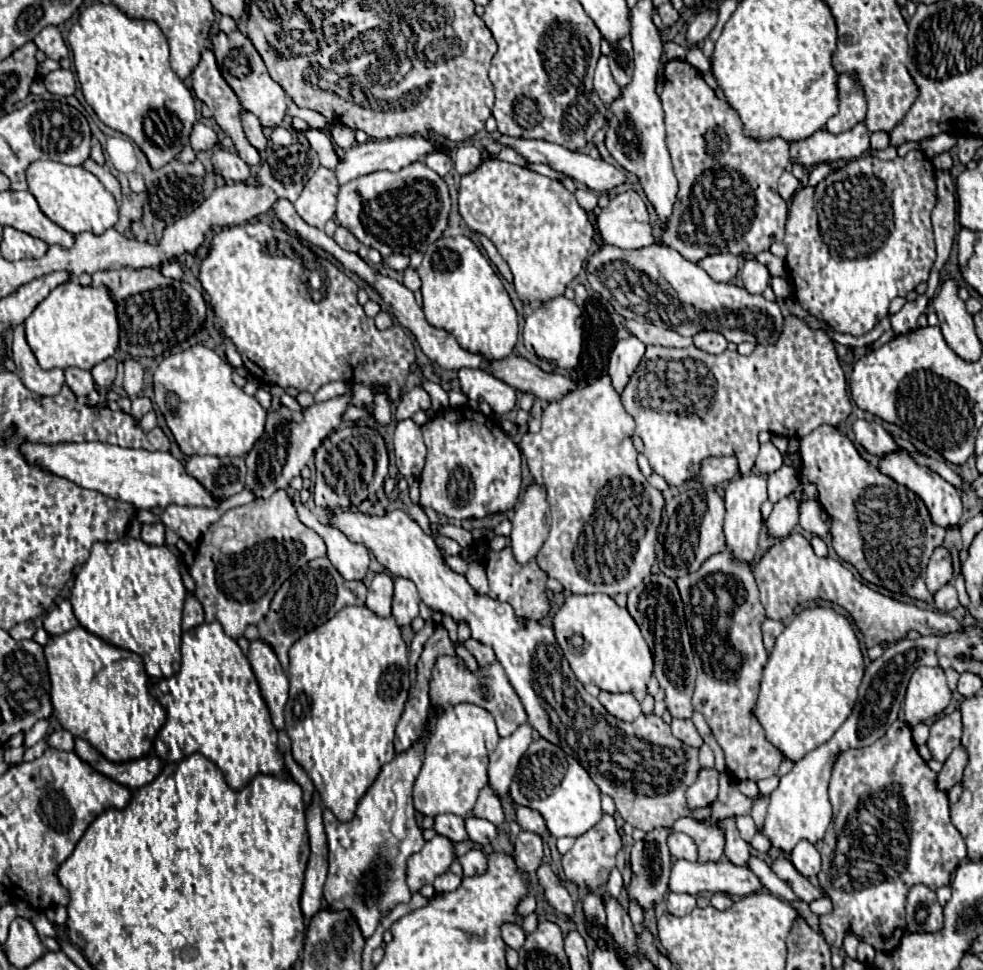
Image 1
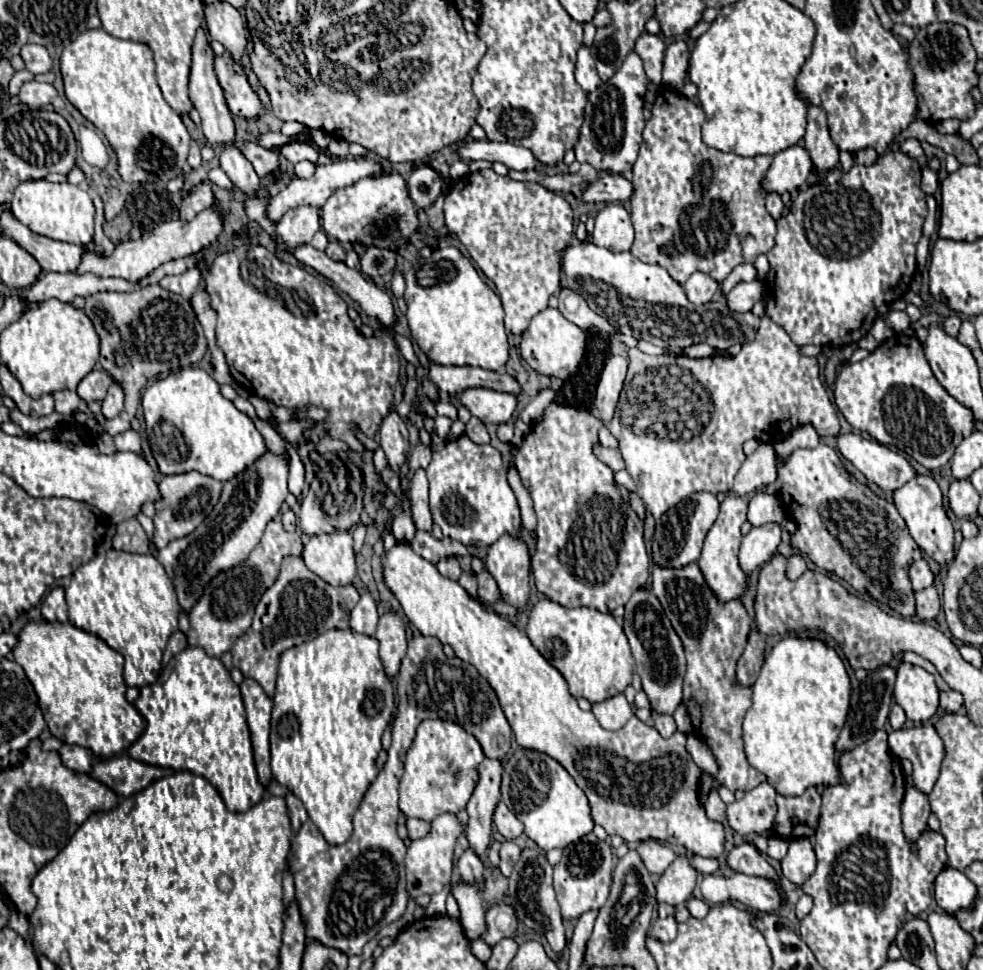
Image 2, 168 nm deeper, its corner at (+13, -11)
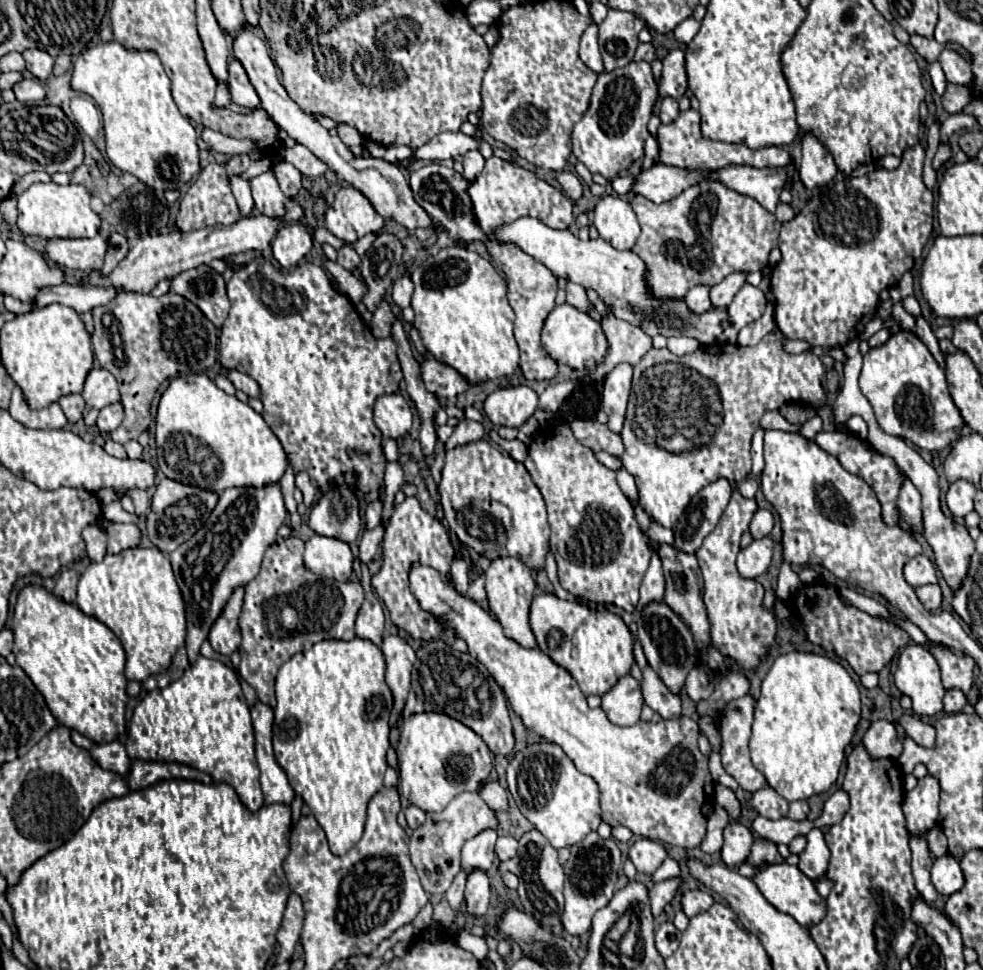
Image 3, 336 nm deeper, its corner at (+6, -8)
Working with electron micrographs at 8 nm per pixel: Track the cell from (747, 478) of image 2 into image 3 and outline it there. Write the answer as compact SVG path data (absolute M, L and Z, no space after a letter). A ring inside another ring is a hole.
M745 479L745 481L741 481L739 483L739 493L743 495L743 497L747 497L747 499L751 499L755 493L757 493L757 489L759 489L759 483L755 481L755 479Z

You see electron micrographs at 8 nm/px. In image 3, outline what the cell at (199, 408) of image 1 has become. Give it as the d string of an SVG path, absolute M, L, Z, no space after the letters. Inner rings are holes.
M203 373L177 377L169 383L165 393L161 395L155 423L159 469L169 479L185 485L195 485L221 495L227 487L265 487L279 483L285 469L289 467L289 459L283 451L283 445L279 443L271 427L263 421L263 417L255 413L247 403L241 403L237 397L221 391Z

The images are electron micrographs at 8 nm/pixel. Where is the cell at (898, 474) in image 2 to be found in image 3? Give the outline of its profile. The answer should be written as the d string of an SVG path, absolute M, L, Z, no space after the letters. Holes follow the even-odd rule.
M905 479L903 487L901 487L901 493L897 500L897 506L903 519L907 521L907 525L911 527L913 533L923 533L923 511L921 508L921 494L915 485Z

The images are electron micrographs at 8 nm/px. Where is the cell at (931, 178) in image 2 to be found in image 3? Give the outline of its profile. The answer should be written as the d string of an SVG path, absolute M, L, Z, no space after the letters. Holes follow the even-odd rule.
M939 143L939 149L933 159L933 169L939 169L947 159L951 157L951 145L949 143Z

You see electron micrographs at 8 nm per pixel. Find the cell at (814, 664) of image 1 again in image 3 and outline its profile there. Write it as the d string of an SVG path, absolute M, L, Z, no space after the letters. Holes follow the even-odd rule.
M803 651L781 655L773 661L767 677L761 683L761 697L757 699L753 735L749 741L751 761L763 773L767 785L773 787L787 801L809 799L811 795L825 793L837 781L845 747L855 735L859 717L859 689L837 661Z

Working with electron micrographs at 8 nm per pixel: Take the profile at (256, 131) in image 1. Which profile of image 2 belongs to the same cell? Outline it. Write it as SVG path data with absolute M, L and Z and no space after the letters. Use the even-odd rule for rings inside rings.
M244 142L242 152L244 152L246 160L254 166L258 176L266 176L266 174L272 174L278 170L278 156L272 150L266 150L252 142Z

